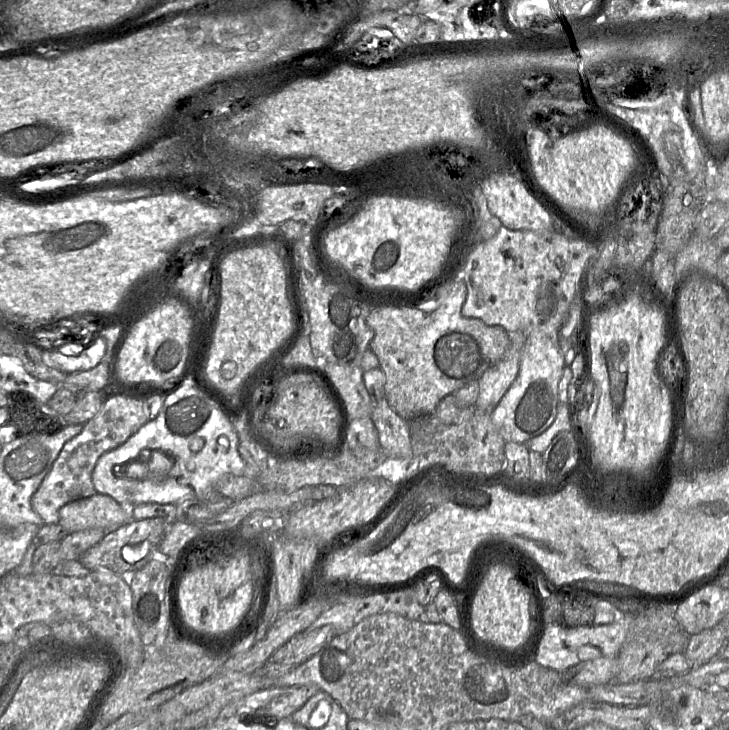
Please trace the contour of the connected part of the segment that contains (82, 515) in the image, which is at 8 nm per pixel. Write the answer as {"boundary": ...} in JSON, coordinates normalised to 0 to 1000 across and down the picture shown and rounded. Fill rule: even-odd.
{"boundary":[[[132,675],[86,693],[80,716],[92,730],[100,730],[126,723],[155,727],[176,714],[171,699],[159,685]]]}

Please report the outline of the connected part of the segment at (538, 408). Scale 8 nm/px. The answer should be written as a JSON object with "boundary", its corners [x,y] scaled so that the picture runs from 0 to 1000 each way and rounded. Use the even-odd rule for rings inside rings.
{"boundary":[[[743,453],[723,456],[711,514],[674,567],[675,578],[693,605],[722,608],[760,578],[767,551],[765,529],[774,503],[767,464],[761,471]]]}

